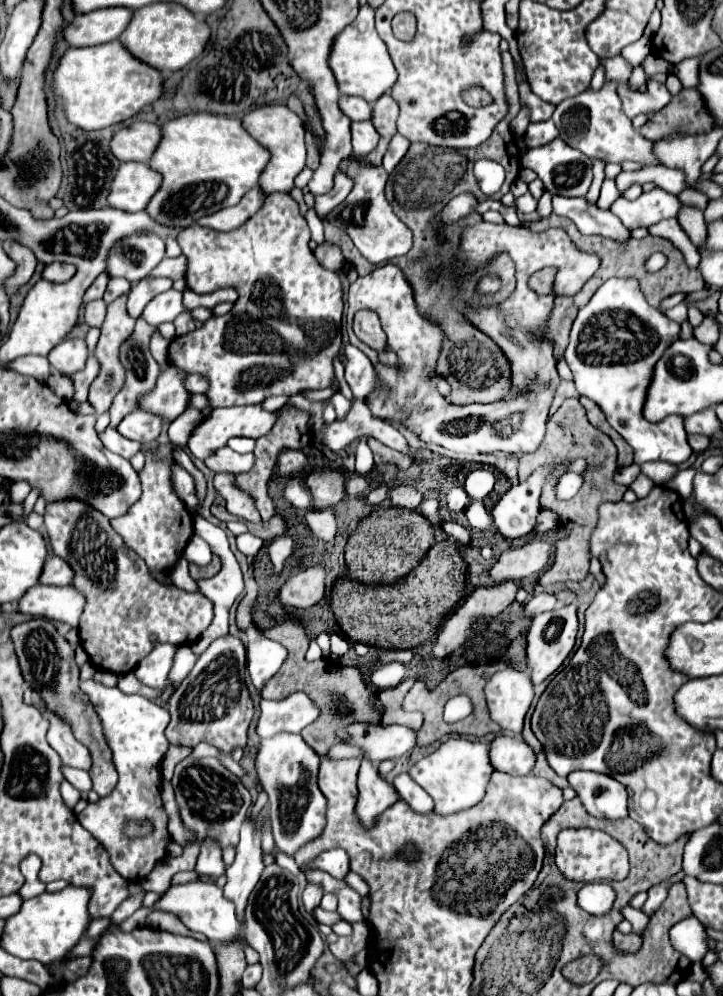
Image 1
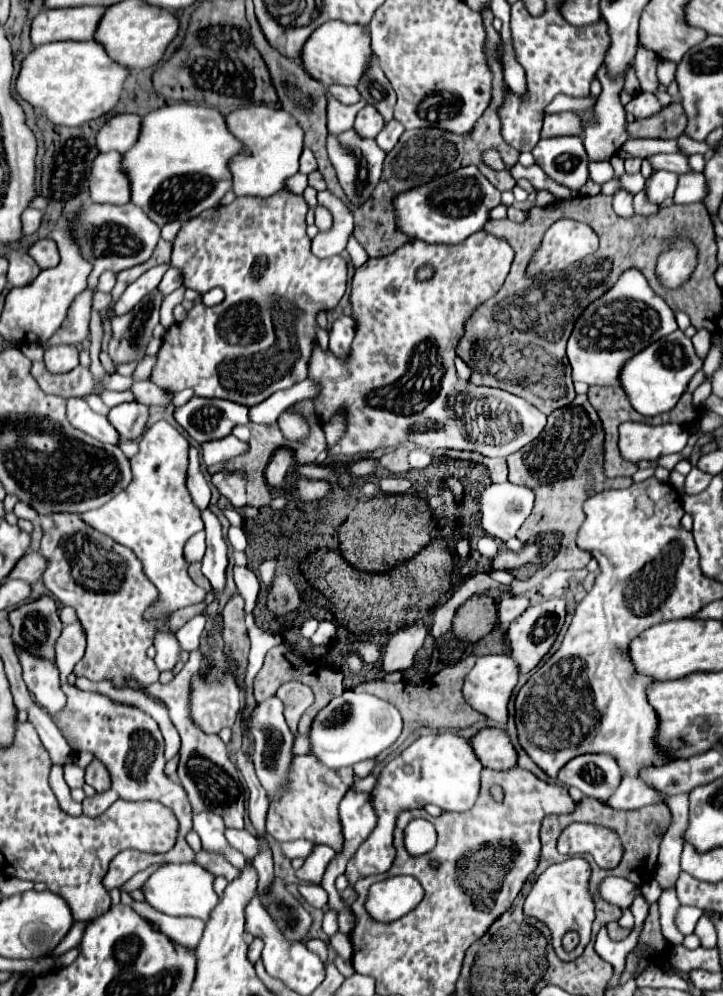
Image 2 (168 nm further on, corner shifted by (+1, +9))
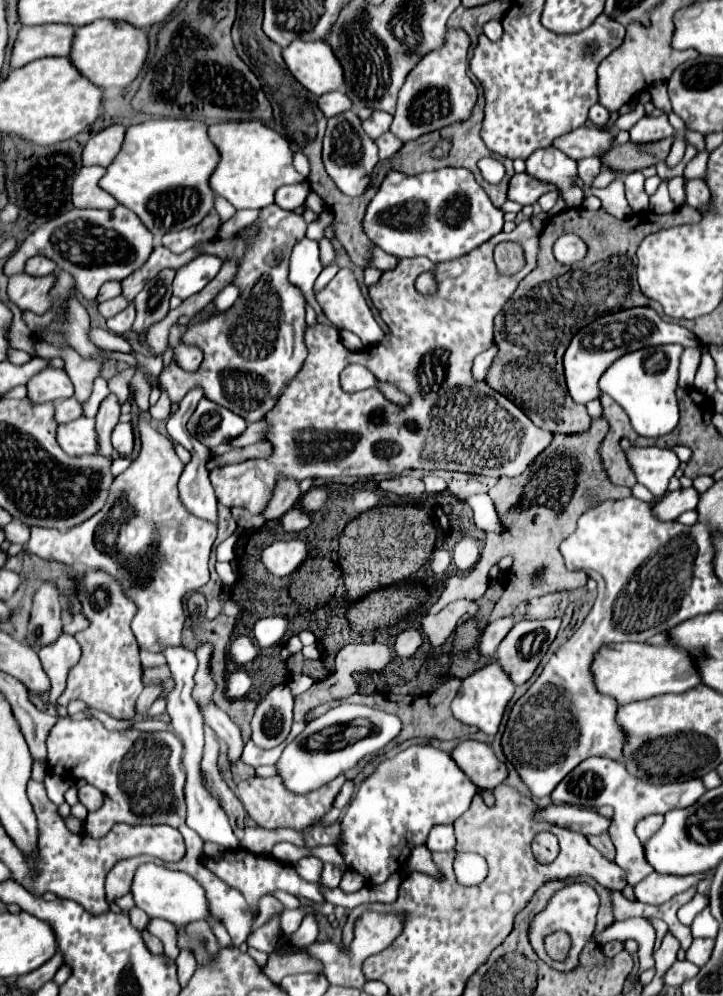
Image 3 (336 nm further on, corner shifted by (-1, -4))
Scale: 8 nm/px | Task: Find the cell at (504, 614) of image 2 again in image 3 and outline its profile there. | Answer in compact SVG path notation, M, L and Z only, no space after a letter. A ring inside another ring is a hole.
M514 615L504 617L504 619L496 619L496 621L488 623L488 627L484 629L482 639L480 639L480 643L478 643L478 651L480 651L482 655L486 655L486 657L492 657L492 655L496 653L498 643L504 641L504 637L506 637L508 631L514 627L514 623L516 623Z

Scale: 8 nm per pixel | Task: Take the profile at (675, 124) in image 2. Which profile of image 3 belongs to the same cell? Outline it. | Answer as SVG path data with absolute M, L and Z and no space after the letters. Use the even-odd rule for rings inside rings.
M662 139L656 143L624 143L624 145L614 145L604 157L602 163L624 173L632 173L650 165L656 165L658 161L664 161L670 153L672 139Z

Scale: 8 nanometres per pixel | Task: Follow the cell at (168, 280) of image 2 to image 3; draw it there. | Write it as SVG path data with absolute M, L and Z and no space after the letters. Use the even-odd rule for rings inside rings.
M198 255L196 259L192 259L188 265L180 267L176 271L172 289L174 295L180 299L188 299L190 295L202 291L220 271L222 259L214 257L214 255Z

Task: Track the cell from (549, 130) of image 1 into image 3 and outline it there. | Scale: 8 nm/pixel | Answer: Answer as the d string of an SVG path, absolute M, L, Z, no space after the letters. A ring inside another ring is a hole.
M578 127L576 131L570 131L568 135L554 139L552 145L578 161L584 157L594 157L600 151L608 151L612 143L614 143L614 135L610 131Z

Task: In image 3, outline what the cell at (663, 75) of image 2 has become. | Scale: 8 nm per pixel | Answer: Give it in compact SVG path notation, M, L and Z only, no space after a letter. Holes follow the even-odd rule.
M664 81L654 83L654 85L650 87L650 95L652 95L652 101L654 101L656 107L664 109L666 113L672 111L672 109L670 109L670 99L668 99L668 87L666 87Z

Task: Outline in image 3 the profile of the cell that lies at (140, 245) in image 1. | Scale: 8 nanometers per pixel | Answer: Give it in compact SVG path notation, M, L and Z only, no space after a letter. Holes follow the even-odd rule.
M118 205L114 211L100 209L72 209L44 225L40 225L4 263L4 275L12 277L24 271L24 263L34 255L52 259L58 269L68 271L76 279L76 289L86 301L94 301L98 289L106 281L122 281L138 271L154 251L150 231L140 219Z

